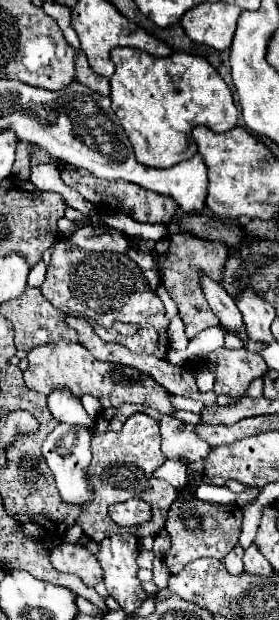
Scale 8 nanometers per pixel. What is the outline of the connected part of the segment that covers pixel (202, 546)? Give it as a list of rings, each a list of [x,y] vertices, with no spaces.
[[[195,498],[191,502],[191,512],[195,512],[199,518],[201,518],[201,524],[203,528],[187,528],[183,522],[181,522],[181,504],[175,502],[169,510],[169,516],[167,516],[167,524],[165,524],[165,530],[169,532],[171,536],[171,548],[169,552],[165,554],[165,562],[171,570],[171,574],[177,574],[183,570],[183,566],[191,560],[197,560],[197,558],[203,558],[203,556],[211,556],[211,558],[217,558],[217,560],[223,560],[227,556],[227,552],[237,544],[239,540],[239,534],[241,534],[241,520],[243,520],[243,514],[241,514],[241,508],[235,506],[235,504],[213,504],[213,502],[201,502],[199,498]]]

